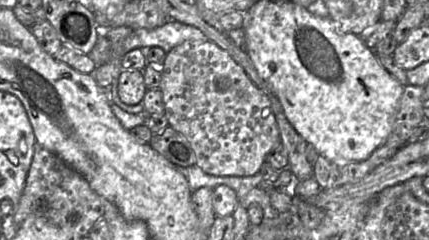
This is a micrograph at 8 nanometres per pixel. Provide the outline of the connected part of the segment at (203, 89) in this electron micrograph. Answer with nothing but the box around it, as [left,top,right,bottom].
[159,40,280,177]

